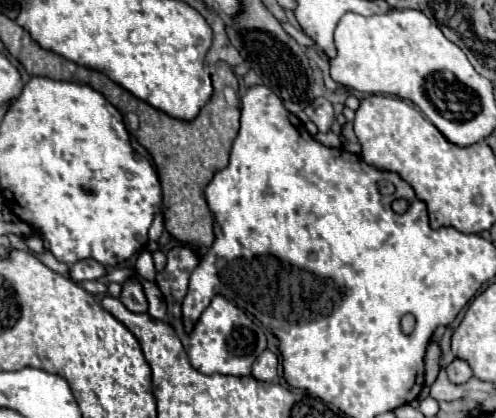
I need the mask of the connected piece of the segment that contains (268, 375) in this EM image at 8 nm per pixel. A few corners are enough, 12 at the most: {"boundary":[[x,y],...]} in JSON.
{"boundary":[[264,350],[252,366],[252,376],[272,382],[278,368],[276,354]]}

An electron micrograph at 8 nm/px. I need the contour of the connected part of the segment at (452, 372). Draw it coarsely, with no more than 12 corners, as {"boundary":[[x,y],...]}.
{"boundary":[[456,358],[448,364],[450,382],[464,384],[472,378],[470,366]]}

